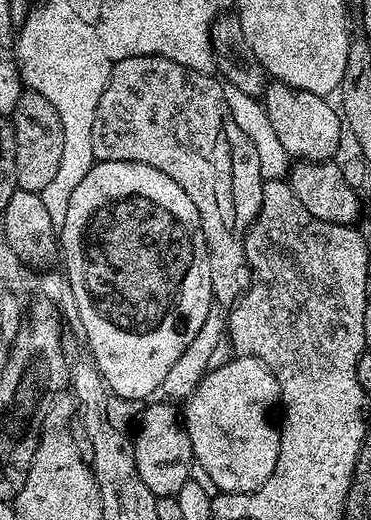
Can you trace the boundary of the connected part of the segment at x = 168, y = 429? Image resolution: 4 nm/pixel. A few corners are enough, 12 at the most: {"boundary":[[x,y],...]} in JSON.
{"boundary":[[158,401],[133,433],[137,471],[156,497],[192,480],[180,414]]}

